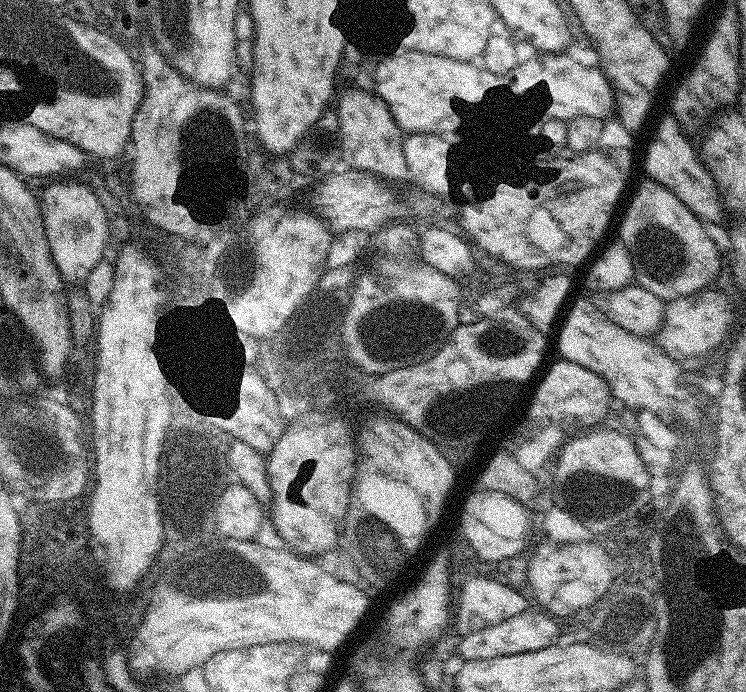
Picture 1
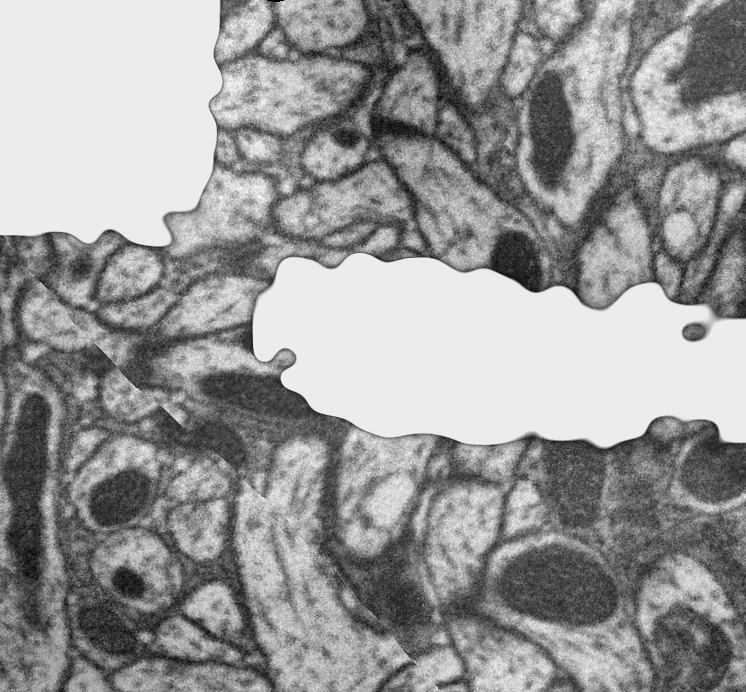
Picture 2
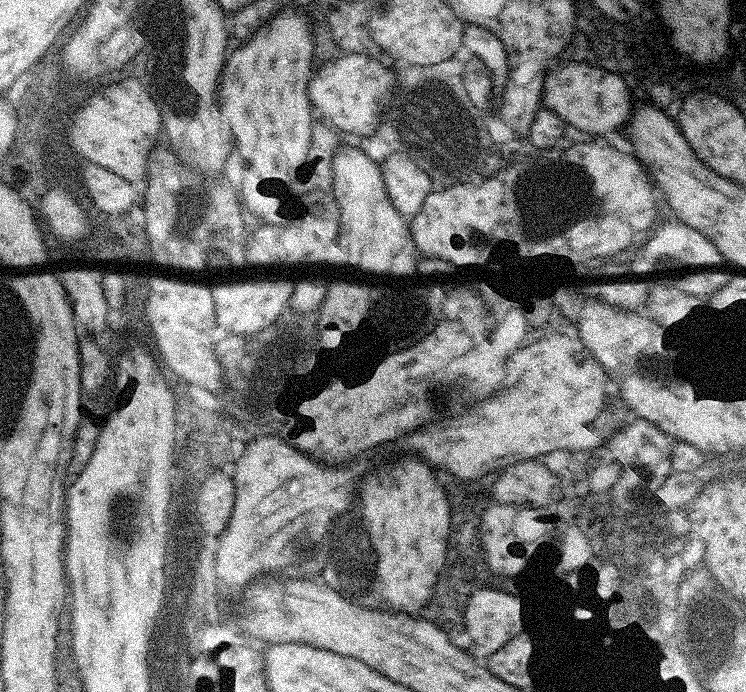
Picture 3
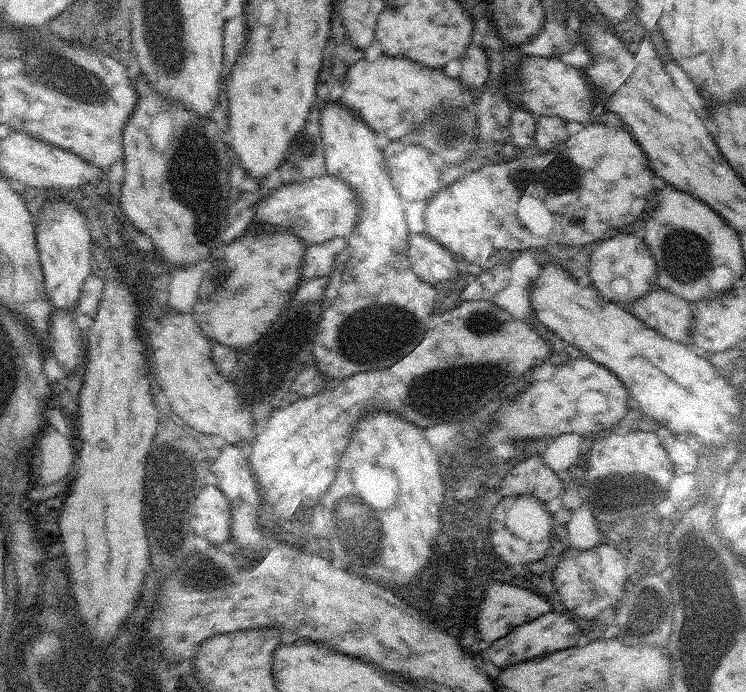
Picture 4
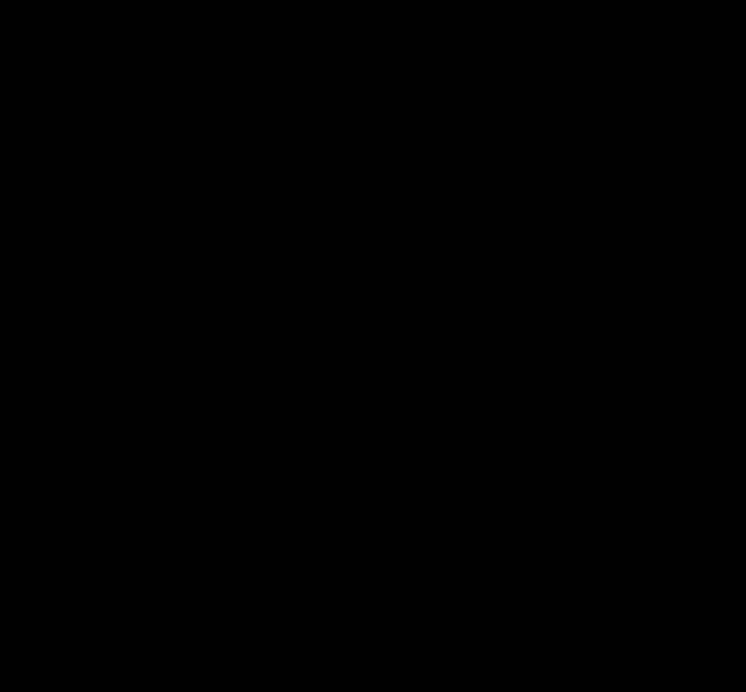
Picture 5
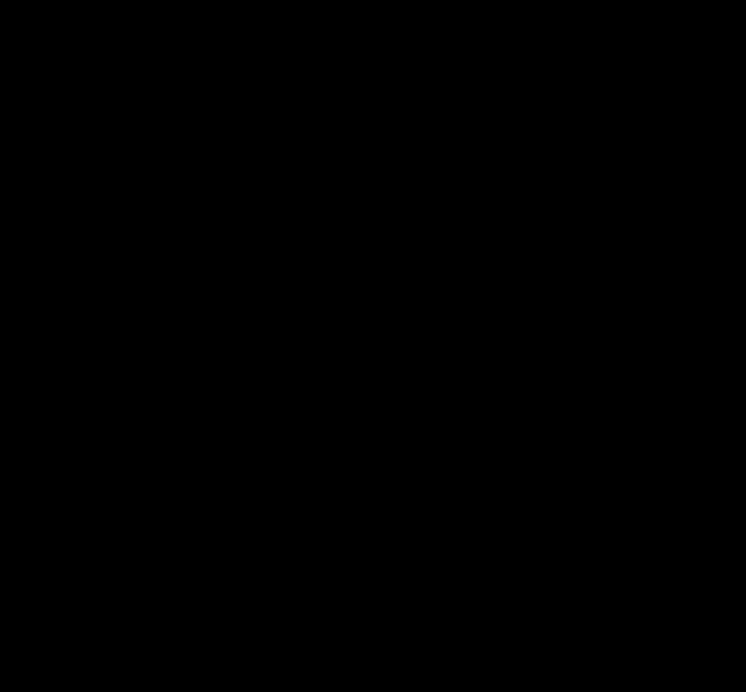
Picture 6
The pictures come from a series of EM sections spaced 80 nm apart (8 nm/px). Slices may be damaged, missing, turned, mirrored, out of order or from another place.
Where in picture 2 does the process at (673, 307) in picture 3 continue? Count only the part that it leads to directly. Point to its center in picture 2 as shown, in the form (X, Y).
(141, 313)

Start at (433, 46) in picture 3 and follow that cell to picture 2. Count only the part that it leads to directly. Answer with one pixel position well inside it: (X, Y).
(314, 10)

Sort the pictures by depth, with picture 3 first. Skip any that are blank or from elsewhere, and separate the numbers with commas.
3, 4, 1, 2

